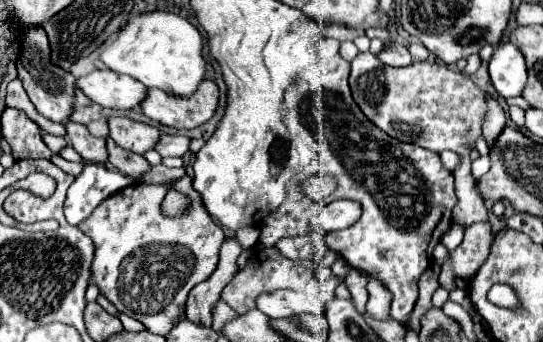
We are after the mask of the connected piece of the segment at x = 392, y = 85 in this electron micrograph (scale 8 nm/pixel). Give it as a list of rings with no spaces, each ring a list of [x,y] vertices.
[[[371,52],[357,54],[357,58],[351,62],[349,86],[363,114],[389,136],[423,146],[431,152],[453,150],[459,156],[459,164],[455,168],[455,192],[459,200],[453,222],[471,226],[471,222],[487,220],[487,208],[475,186],[469,160],[469,152],[475,148],[475,142],[481,136],[481,126],[487,114],[483,90],[447,64],[415,62],[405,68],[391,68]]]

